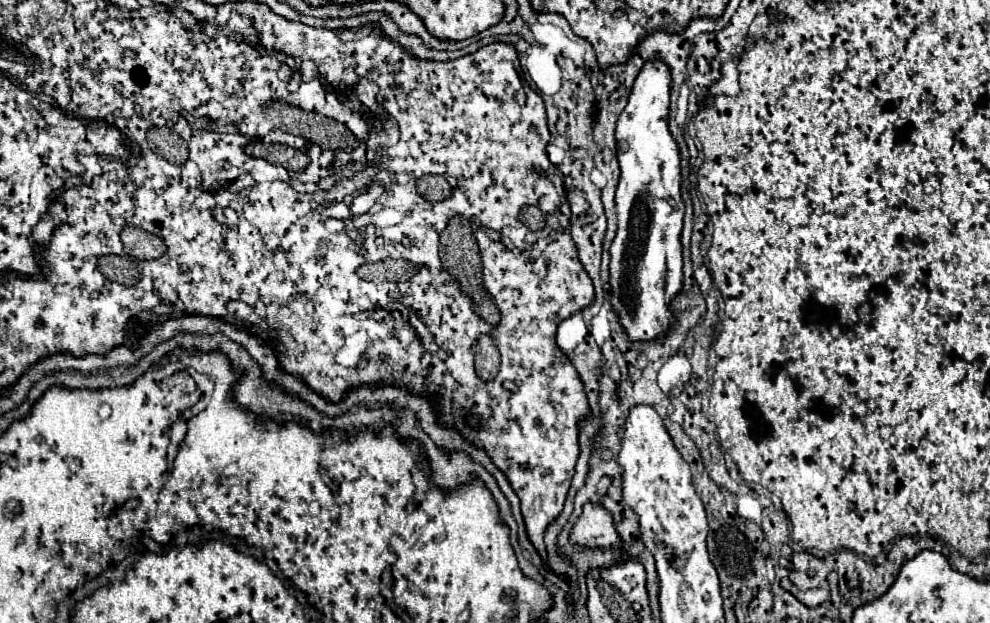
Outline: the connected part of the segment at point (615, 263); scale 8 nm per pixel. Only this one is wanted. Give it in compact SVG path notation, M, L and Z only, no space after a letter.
M661 59L645 61L615 131L621 179L615 195L619 227L611 245L611 305L629 341L649 341L667 333L675 321L669 303L683 287L679 235L685 205L681 199L681 155L669 131L669 97L669 67Z

